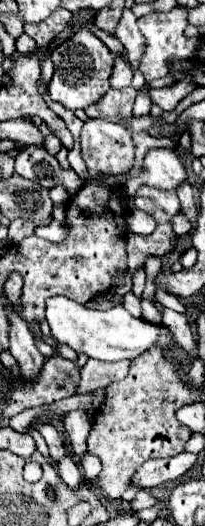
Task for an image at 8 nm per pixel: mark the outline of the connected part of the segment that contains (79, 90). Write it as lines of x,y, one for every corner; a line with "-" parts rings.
85,27
75,31
65,43
51,51
51,61
55,63
55,73
49,83
49,95
67,109
85,109
87,105
99,101
109,91
109,75
113,69
115,55

